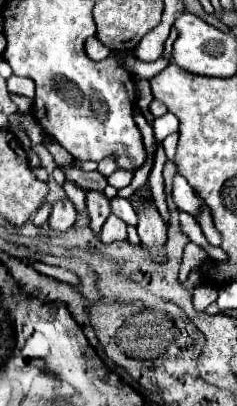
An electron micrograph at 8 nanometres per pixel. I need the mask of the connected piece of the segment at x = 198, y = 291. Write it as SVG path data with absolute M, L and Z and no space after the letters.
M210 283L198 285L198 287L194 289L194 307L196 307L198 311L200 311L200 307L206 309L210 303L216 301L216 295L218 295L218 291L216 291Z

